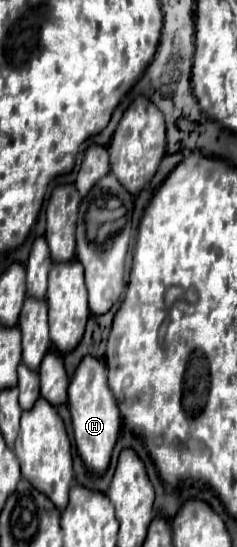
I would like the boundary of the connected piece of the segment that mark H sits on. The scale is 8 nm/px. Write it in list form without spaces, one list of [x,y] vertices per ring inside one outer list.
[[[84,356],[78,364],[70,386],[68,386],[68,408],[74,424],[74,440],[78,454],[82,456],[84,464],[96,472],[104,474],[104,470],[110,464],[110,456],[118,438],[118,430],[122,426],[120,410],[116,404],[116,398],[112,396],[112,390],[106,382],[106,364],[94,356]]]

